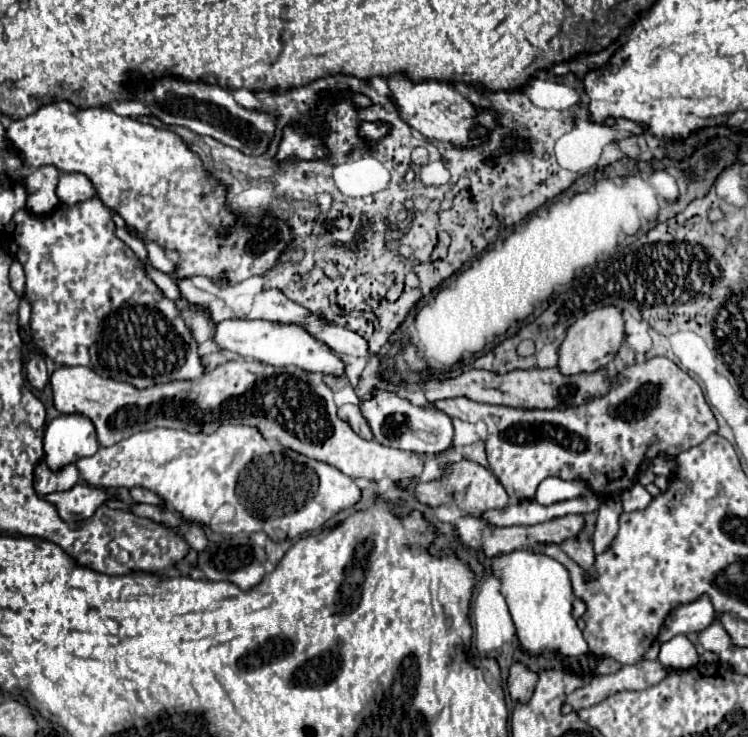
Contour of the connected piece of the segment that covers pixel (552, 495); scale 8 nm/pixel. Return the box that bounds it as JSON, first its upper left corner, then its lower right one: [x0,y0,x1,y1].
[535,478,593,504]

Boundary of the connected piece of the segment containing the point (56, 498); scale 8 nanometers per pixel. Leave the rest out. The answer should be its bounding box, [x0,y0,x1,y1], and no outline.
[47,484,115,522]

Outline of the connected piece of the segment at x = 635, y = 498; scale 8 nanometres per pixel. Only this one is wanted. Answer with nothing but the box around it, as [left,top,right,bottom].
[621,484,653,512]

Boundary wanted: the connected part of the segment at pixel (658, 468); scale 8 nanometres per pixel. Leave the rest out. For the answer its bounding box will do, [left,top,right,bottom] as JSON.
[651,456,675,476]

